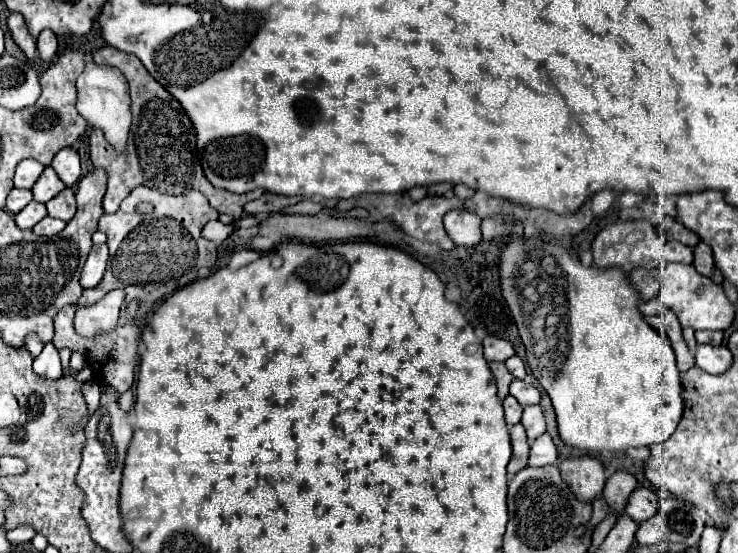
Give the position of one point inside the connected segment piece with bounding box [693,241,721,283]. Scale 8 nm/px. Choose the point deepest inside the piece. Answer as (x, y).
(703, 262)

